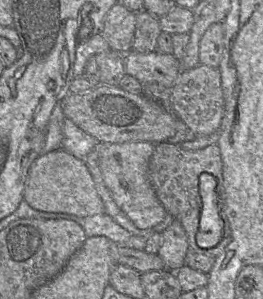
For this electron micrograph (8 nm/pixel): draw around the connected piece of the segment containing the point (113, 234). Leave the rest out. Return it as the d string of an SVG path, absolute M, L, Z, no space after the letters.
M44 212L41 218L28 218L28 219L66 219L79 224L87 238L103 236L117 244L127 244L132 234L126 229L118 225L109 215L103 213L88 217L78 217L66 213L50 213Z

